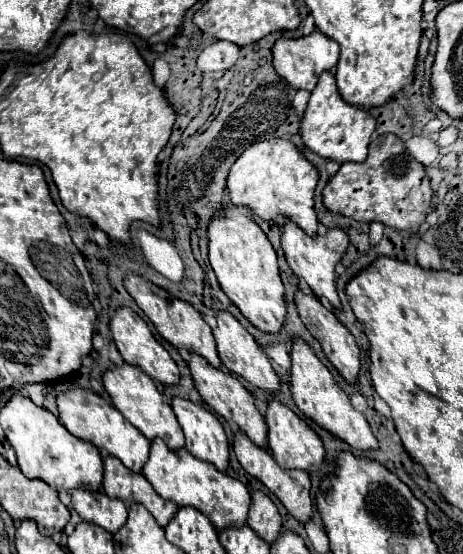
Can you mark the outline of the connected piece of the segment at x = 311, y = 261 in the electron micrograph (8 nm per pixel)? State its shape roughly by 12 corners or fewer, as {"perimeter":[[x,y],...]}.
{"perimeter":[[285,222],[289,268],[331,308],[341,308],[335,266],[349,236],[339,228],[311,238]]}

